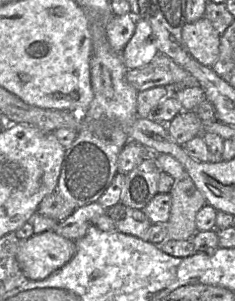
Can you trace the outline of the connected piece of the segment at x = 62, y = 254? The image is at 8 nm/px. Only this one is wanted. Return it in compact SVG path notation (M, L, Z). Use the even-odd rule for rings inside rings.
M53 230L45 231L19 241L17 261L28 280L43 280L69 262L75 251L75 241L62 237Z

